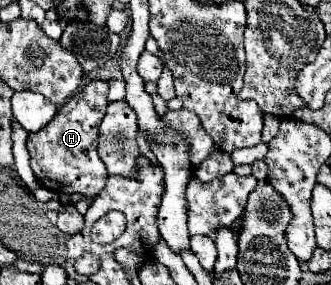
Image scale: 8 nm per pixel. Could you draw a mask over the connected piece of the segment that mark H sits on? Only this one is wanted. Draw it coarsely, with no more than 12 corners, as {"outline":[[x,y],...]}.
{"outline":[[90,82],[26,148],[38,182],[94,198],[108,82]]}

